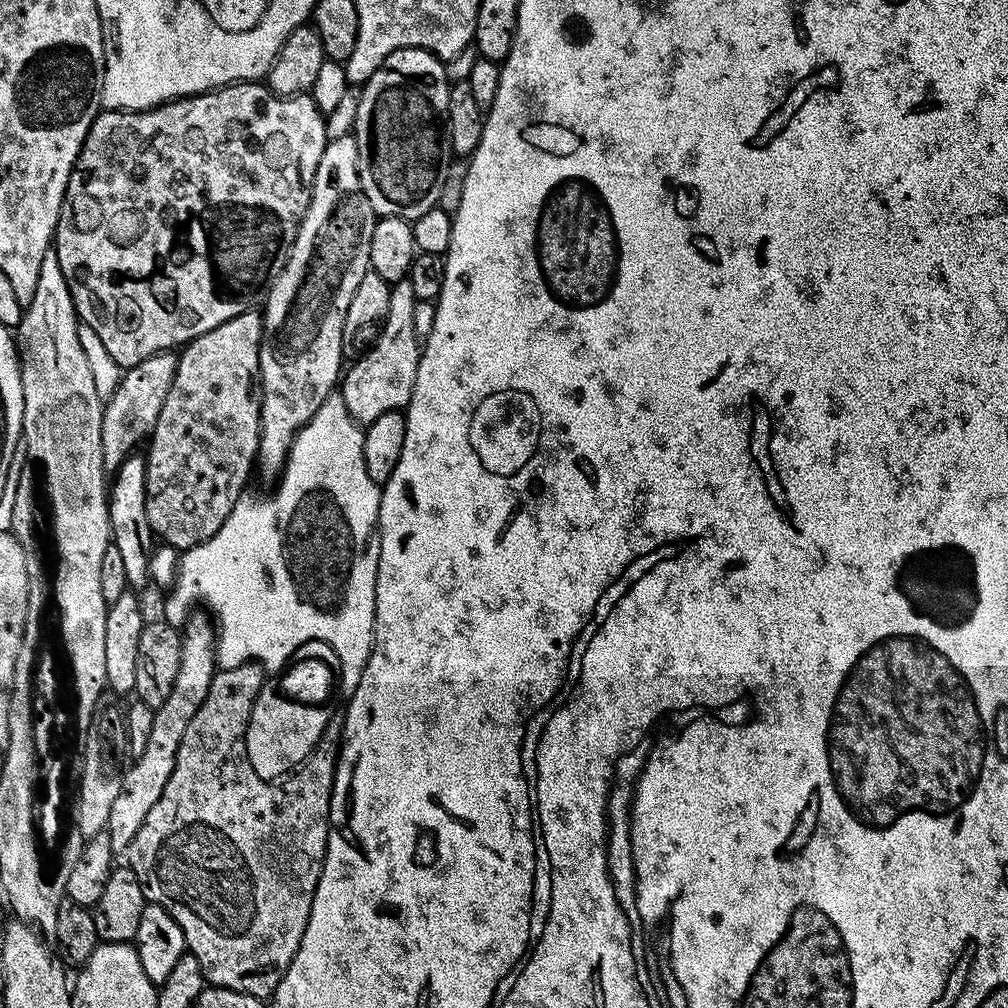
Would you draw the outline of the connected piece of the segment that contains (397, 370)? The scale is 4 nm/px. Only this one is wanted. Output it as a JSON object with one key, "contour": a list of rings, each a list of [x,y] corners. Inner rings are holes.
{"contour":[[[405,278],[393,284],[390,310],[380,326],[379,336],[371,347],[353,363],[357,364],[349,372],[347,369],[343,373],[338,394],[344,399],[348,413],[361,426],[374,422],[374,418],[380,417],[381,414],[407,409],[410,398],[414,394],[414,378],[418,374],[418,362],[422,351],[422,344],[415,338],[416,304],[417,298],[414,290],[410,290],[408,279]]]}

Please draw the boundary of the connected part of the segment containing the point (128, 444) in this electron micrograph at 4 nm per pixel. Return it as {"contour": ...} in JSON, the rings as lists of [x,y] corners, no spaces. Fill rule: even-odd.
{"contour":[[[175,351],[156,352],[153,356],[146,357],[138,366],[127,369],[120,380],[120,385],[112,392],[112,397],[107,397],[104,406],[104,417],[102,418],[102,462],[105,473],[115,473],[116,469],[126,462],[128,456],[137,451],[136,448],[145,443],[152,435],[154,426],[158,422],[158,414],[162,414],[162,402],[166,402],[166,394],[170,394],[170,382],[174,382],[176,373],[176,361],[178,359]]]}

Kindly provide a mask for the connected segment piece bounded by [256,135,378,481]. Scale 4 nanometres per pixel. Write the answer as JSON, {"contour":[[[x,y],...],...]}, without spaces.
{"contour":[[[355,135],[347,136],[346,138],[338,138],[337,140],[329,140],[326,150],[322,154],[322,162],[318,162],[318,170],[314,174],[310,206],[302,218],[300,229],[294,238],[294,246],[286,258],[286,266],[280,271],[276,281],[268,287],[266,299],[262,304],[264,337],[260,340],[260,375],[258,377],[258,395],[260,397],[260,448],[256,451],[256,458],[258,461],[258,476],[260,472],[260,476],[264,480],[273,479],[272,481],[275,481],[277,477],[283,473],[284,464],[288,460],[288,452],[292,449],[294,438],[307,426],[310,422],[310,418],[314,418],[314,414],[318,414],[322,402],[326,402],[326,398],[333,395],[334,389],[341,379],[342,367],[340,368],[340,363],[345,363],[346,360],[344,347],[342,346],[342,326],[346,326],[346,310],[350,307],[350,298],[354,298],[354,290],[358,287],[358,282],[362,282],[362,278],[370,271],[368,266],[370,262],[370,238],[374,234],[374,226],[376,225],[377,219],[378,217],[375,210],[370,206],[370,202],[362,190],[362,182],[360,181],[360,151],[356,145]]]}

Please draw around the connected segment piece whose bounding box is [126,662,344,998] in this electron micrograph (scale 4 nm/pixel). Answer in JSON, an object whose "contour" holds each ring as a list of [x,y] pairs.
{"contour":[[[249,662],[233,668],[220,668],[210,682],[210,690],[206,690],[206,702],[198,706],[198,714],[190,718],[190,726],[186,726],[186,734],[182,734],[182,742],[178,746],[178,758],[174,762],[174,770],[170,774],[170,782],[166,782],[166,790],[162,790],[162,798],[150,806],[150,814],[146,814],[146,822],[142,822],[142,830],[134,834],[134,842],[126,853],[126,864],[138,874],[138,882],[144,891],[144,899],[149,904],[162,906],[178,922],[184,935],[184,947],[202,962],[202,974],[205,981],[213,988],[229,988],[242,994],[271,997],[276,987],[282,982],[290,962],[294,962],[294,954],[298,954],[298,946],[302,942],[302,934],[306,934],[306,922],[310,918],[310,910],[314,902],[314,894],[318,886],[320,871],[326,858],[328,830],[330,818],[330,798],[334,786],[336,763],[340,757],[340,746],[344,738],[344,725],[339,719],[329,720],[324,738],[316,743],[316,749],[306,757],[302,767],[293,771],[287,778],[279,782],[263,780],[250,766],[250,758],[246,750],[246,730],[250,722],[250,714],[254,710],[254,702],[262,690],[266,679],[263,664]]]}

